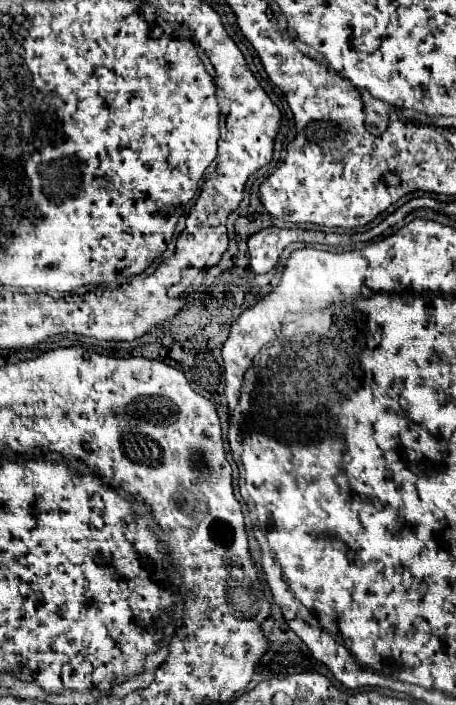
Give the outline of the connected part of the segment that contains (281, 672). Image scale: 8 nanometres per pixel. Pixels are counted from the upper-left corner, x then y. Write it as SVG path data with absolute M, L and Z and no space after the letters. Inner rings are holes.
M274 605L272 615L264 621L264 637L268 639L268 651L258 663L262 679L288 677L290 673L322 671L322 665L310 655L306 643L288 629L280 609Z

